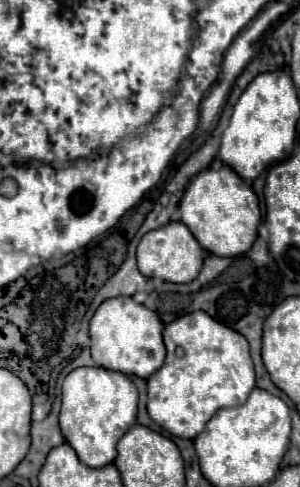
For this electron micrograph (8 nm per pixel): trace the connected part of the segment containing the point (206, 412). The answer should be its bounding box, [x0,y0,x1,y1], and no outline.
[147,311,255,439]

